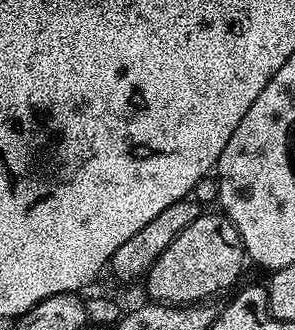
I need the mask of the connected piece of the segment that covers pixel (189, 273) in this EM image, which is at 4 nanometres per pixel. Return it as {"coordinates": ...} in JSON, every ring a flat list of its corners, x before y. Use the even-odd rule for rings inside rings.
{"coordinates":[[203,214,192,222,163,250,145,277,146,292,151,301,159,304,188,305,209,301,225,288,239,283,242,263,247,263,246,250,236,226,225,214]]}

